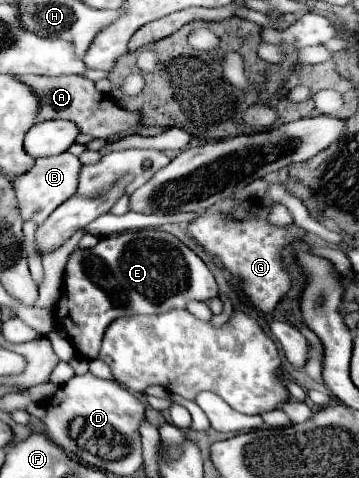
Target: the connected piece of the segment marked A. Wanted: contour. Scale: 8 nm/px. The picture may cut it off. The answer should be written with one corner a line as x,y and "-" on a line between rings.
20,75
16,77
24,85
28,85
34,95
40,99
40,109
36,119
46,121
46,119
68,119
78,125
80,133
86,133
96,139
106,139
108,135
114,133
124,133
128,129
136,129
138,135
158,135
164,129
146,129
138,127
138,113
128,113
120,109
112,99
106,95
98,93
94,83
86,77
78,75
60,75
60,77
46,77
46,75

